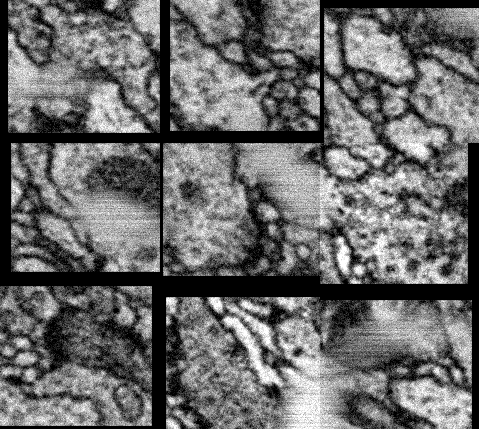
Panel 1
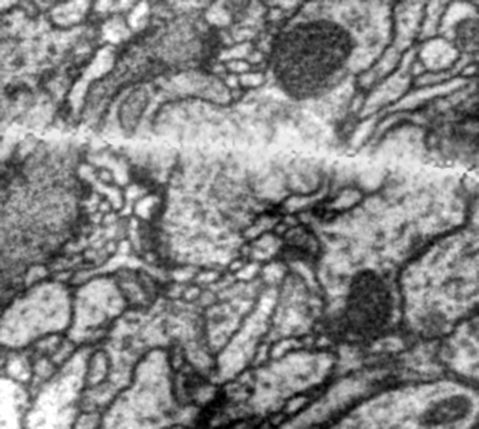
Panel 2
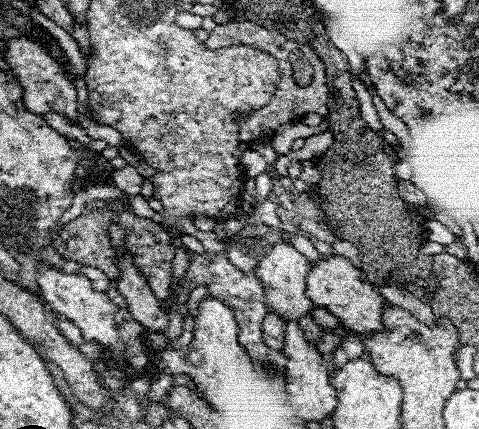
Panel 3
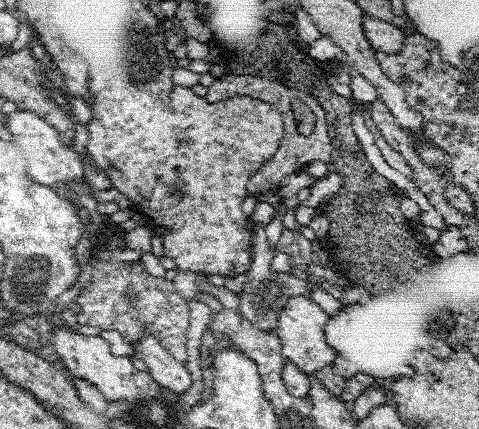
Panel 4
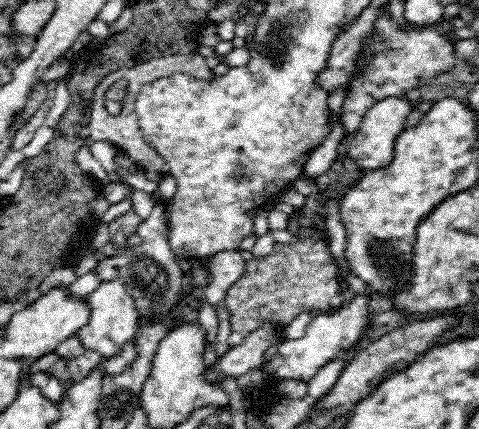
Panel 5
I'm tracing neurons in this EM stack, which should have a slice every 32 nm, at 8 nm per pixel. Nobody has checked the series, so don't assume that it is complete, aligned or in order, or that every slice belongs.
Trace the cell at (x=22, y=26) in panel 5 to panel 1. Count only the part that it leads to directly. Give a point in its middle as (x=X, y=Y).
(x=339, y=161)

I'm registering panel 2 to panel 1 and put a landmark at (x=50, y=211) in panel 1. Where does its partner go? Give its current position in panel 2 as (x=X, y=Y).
(x=389, y=74)

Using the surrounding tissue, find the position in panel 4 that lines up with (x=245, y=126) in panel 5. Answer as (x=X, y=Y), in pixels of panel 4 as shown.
(x=174, y=145)

